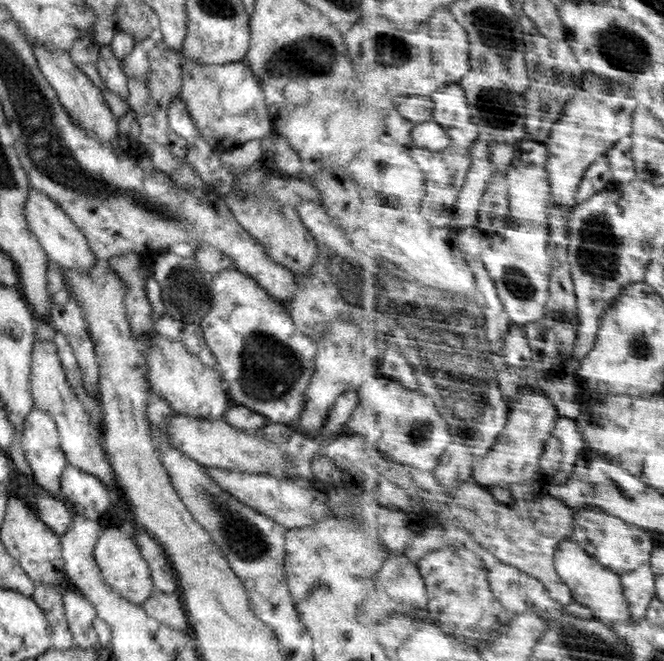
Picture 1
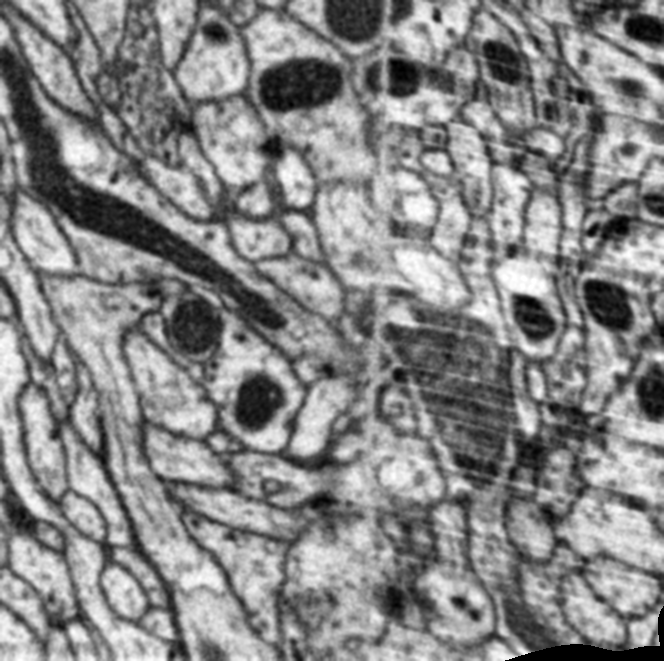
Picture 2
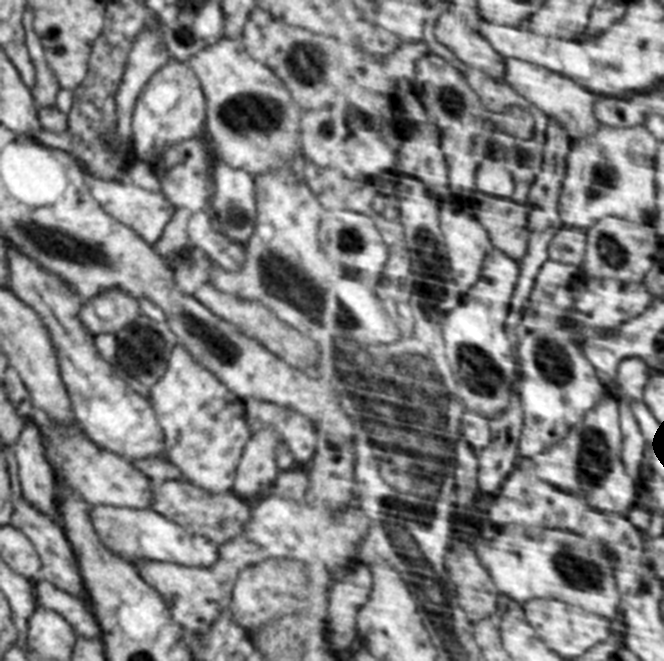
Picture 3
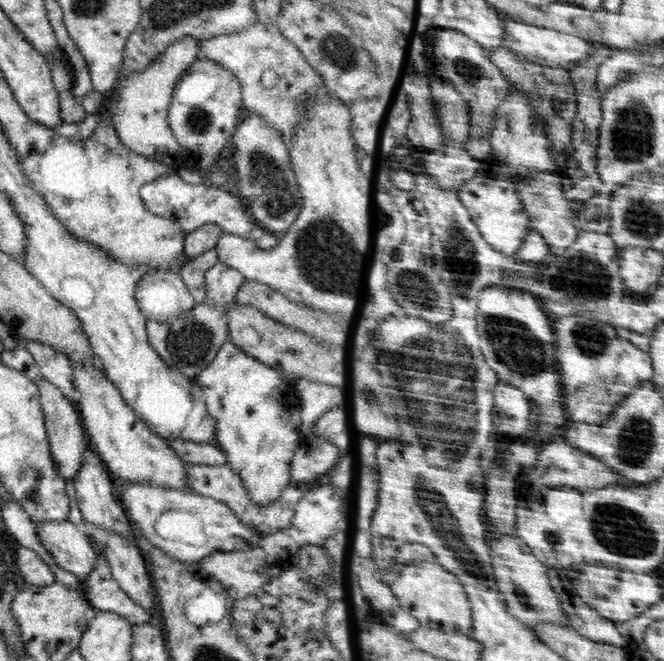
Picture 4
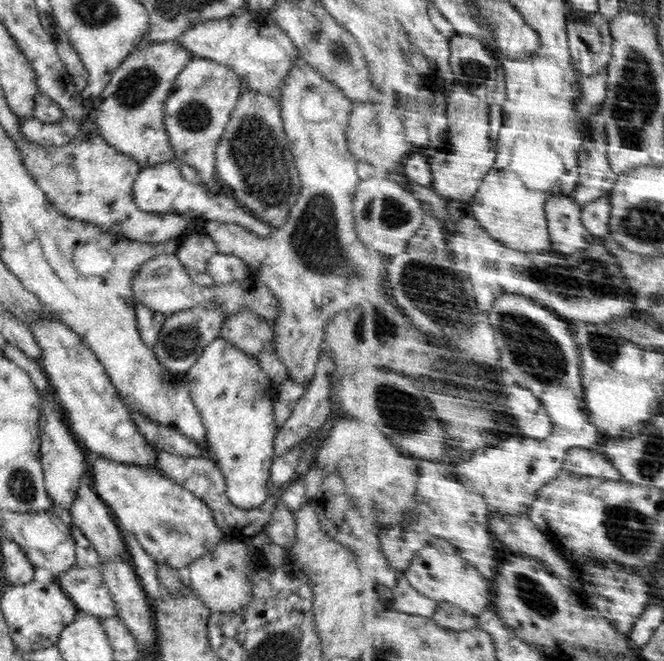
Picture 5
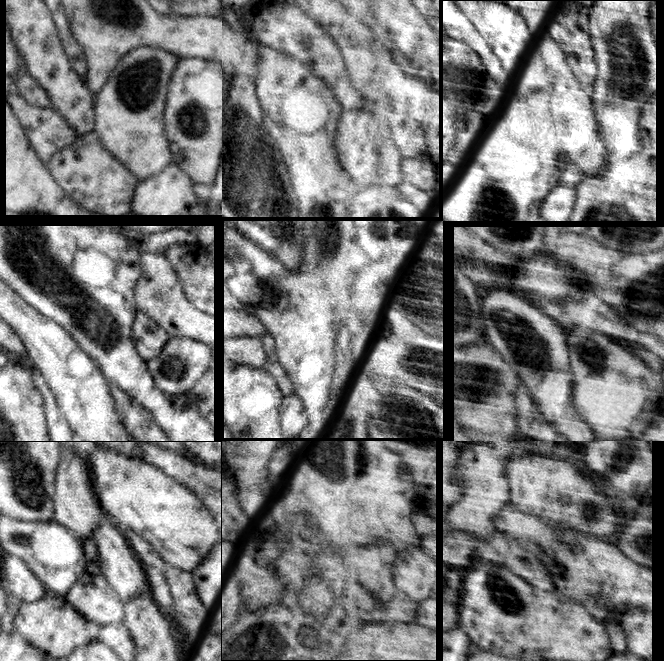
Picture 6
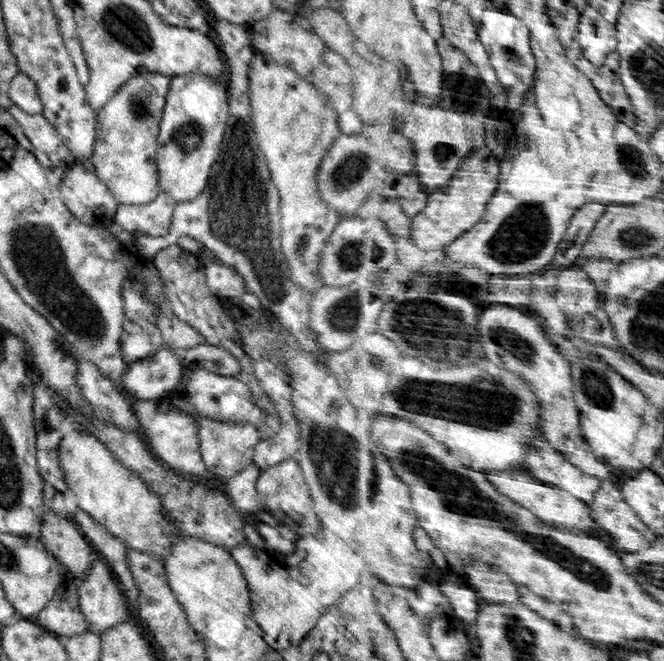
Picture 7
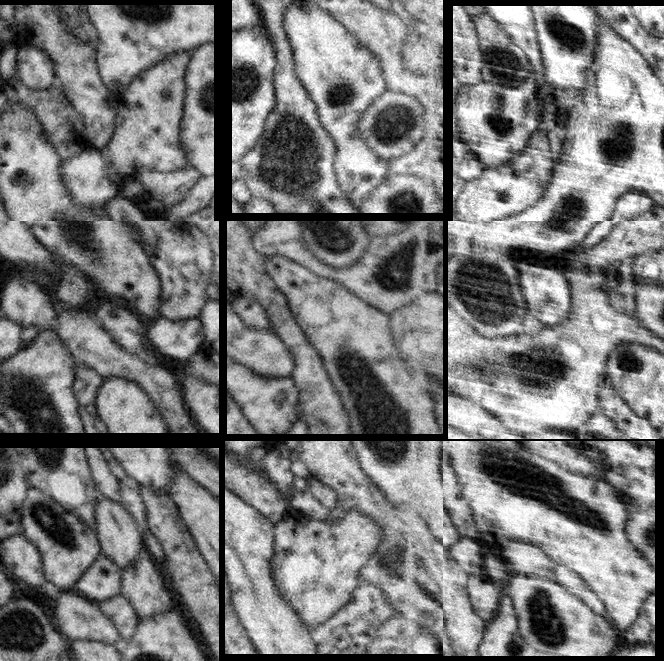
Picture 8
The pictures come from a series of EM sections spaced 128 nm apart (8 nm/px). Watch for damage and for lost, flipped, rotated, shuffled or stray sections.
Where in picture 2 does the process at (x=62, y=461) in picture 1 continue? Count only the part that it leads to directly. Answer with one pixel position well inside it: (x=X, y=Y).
(x=45, y=457)

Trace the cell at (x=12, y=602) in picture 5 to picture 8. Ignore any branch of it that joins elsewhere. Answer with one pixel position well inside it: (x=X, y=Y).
(x=79, y=619)

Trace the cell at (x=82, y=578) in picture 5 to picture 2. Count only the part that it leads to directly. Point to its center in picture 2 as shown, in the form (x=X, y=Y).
(x=151, y=583)

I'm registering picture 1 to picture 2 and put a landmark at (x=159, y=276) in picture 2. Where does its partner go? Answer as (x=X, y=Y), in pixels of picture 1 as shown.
(x=150, y=243)

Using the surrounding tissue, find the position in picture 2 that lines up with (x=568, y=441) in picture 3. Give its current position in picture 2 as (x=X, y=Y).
(x=631, y=396)

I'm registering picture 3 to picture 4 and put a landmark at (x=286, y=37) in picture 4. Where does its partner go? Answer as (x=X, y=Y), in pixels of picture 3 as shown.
(x=247, y=50)

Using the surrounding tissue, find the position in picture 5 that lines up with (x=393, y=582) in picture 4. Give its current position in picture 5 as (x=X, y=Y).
(x=409, y=572)

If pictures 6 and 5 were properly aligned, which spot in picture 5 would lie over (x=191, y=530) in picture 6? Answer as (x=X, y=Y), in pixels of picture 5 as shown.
(x=176, y=520)

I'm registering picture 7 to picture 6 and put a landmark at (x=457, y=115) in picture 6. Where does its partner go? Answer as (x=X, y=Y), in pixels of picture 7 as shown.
(x=459, y=127)

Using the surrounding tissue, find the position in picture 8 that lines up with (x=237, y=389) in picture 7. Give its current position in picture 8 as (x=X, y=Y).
(x=287, y=350)

